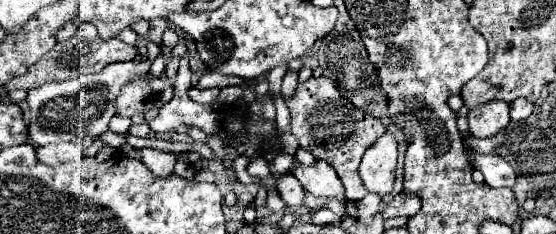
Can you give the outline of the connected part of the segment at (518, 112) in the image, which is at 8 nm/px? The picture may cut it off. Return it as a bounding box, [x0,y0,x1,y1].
[511,98,533,120]

